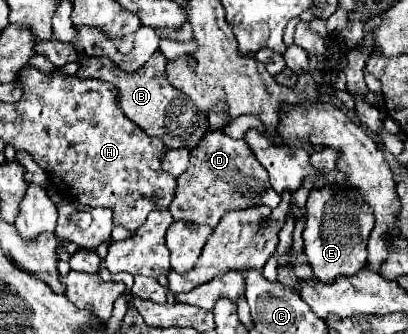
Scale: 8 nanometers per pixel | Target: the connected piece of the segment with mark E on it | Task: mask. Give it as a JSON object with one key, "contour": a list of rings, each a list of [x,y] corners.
{"contour":[[[347,185],[313,187],[307,205],[307,225],[303,231],[305,253],[317,281],[333,283],[341,275],[353,275],[367,263],[367,239],[373,229],[373,211]]]}

